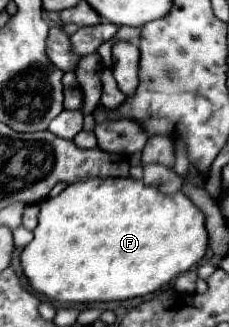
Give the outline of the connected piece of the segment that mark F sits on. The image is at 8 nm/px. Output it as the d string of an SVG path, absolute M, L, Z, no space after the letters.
M88 178L40 204L34 240L20 252L22 270L34 292L60 304L114 302L158 292L172 278L196 266L208 246L204 214L182 194L162 194L134 178Z

